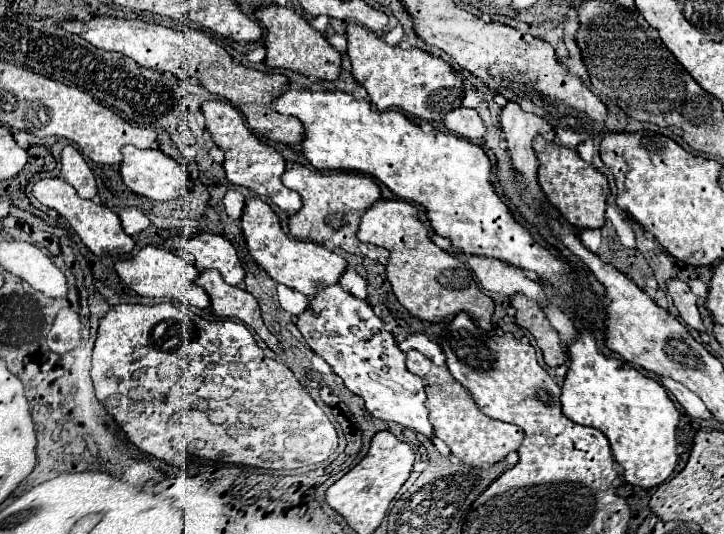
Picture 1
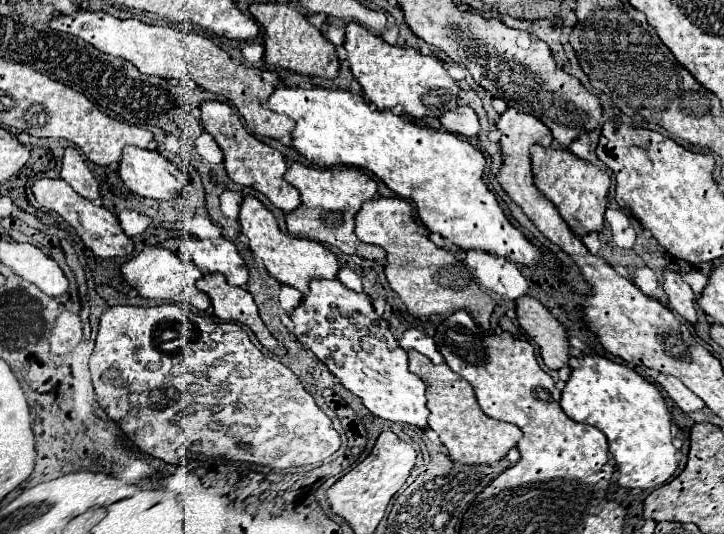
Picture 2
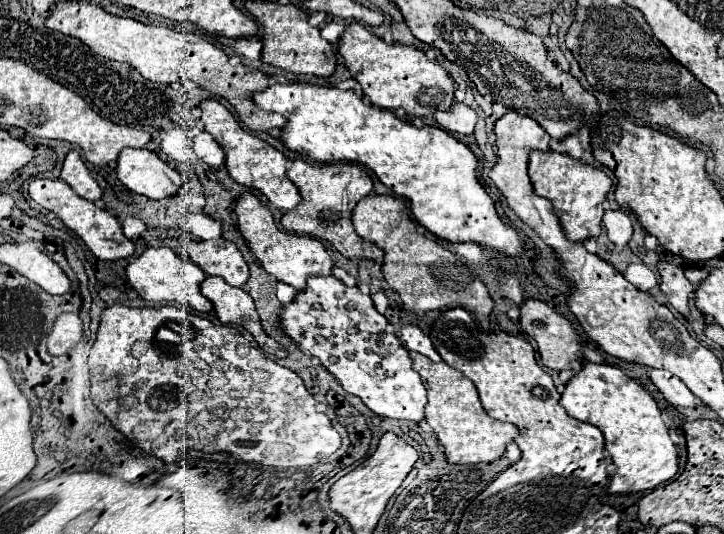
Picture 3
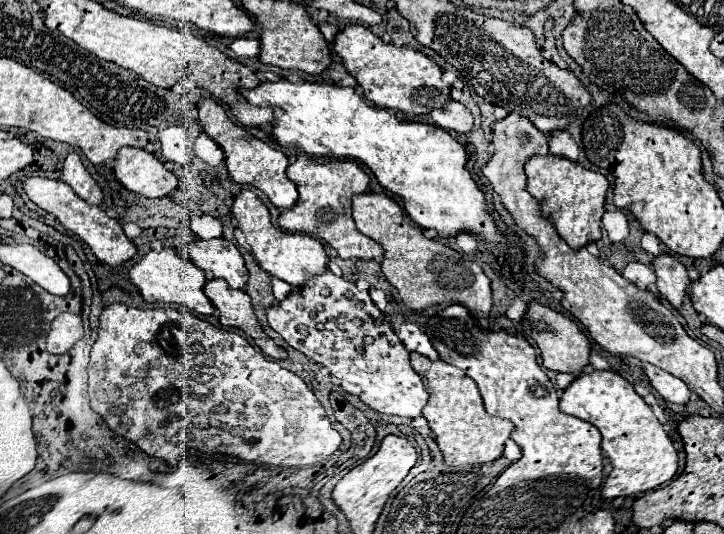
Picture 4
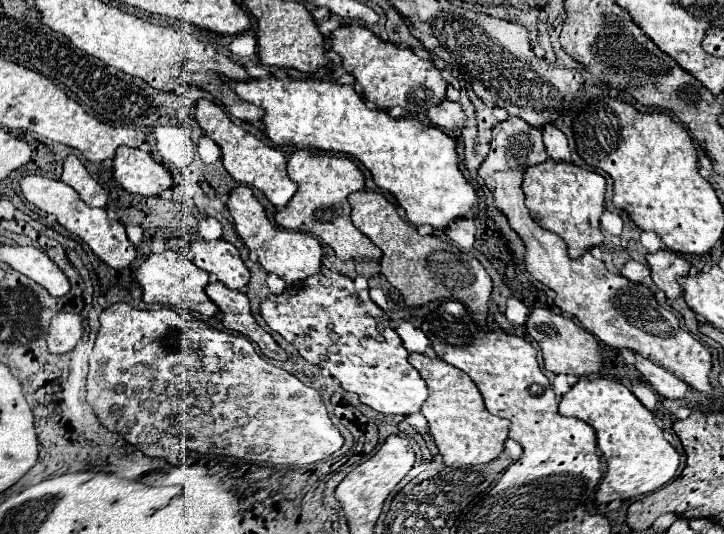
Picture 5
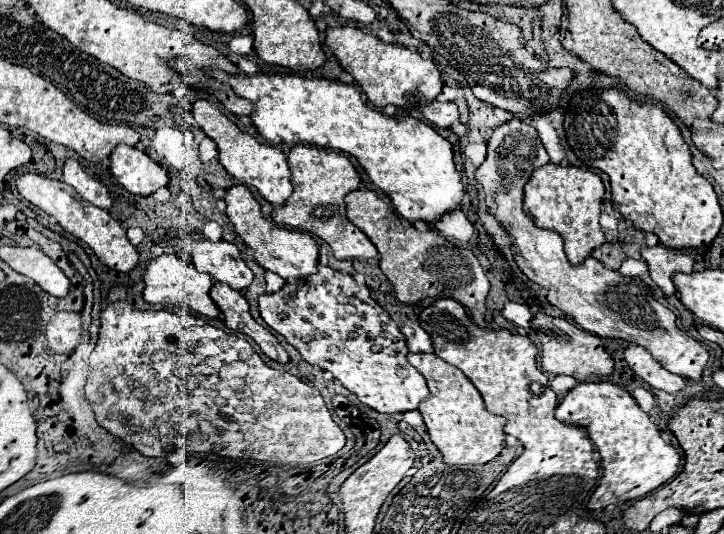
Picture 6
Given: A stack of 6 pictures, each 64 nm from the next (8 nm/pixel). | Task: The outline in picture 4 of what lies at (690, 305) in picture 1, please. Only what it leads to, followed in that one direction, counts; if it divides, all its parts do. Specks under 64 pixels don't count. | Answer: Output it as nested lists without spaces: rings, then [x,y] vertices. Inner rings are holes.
[[[662,254],[662,256],[654,258],[652,266],[656,270],[656,278],[658,278],[656,284],[658,284],[660,294],[666,296],[666,300],[674,308],[682,308],[682,302],[690,290],[690,278],[688,278],[684,264],[678,262],[670,254]]]

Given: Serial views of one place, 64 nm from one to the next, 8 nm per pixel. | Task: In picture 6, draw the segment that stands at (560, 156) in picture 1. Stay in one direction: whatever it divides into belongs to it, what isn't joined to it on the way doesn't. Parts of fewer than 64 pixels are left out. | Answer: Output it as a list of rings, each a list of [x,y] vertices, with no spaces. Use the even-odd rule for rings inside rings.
[[[548,162],[532,172],[524,186],[524,212],[540,228],[554,230],[564,238],[564,250],[572,264],[582,264],[604,242],[604,232],[598,224],[602,212],[604,184],[602,178],[590,170],[576,166],[560,166]]]

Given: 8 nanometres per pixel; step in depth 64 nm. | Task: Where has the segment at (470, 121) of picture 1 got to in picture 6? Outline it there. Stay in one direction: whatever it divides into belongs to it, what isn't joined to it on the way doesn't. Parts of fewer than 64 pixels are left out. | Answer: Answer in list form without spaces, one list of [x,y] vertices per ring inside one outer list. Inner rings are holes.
[[[438,100],[426,104],[422,114],[430,124],[438,128],[450,128],[460,118],[458,106],[454,102],[438,102]]]

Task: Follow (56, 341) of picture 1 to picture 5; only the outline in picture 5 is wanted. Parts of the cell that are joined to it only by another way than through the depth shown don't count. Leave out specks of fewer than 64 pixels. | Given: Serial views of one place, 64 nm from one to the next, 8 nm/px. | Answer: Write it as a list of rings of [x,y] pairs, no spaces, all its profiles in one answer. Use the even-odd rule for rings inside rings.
[[[60,312],[54,316],[50,322],[50,330],[46,336],[48,350],[52,354],[64,354],[70,352],[78,340],[82,338],[84,326],[82,326],[82,316],[74,312]]]

